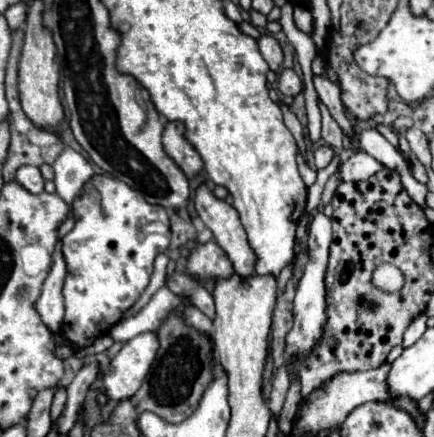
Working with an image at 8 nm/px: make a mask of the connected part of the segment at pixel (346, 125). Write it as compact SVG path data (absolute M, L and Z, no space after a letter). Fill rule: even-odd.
M324 74L314 76L314 86L316 86L318 98L326 104L326 108L328 108L330 114L332 114L332 118L340 124L340 128L342 128L346 134L352 134L352 122L350 122L350 120L346 118L346 114L344 114L338 86L336 86L332 80L328 80Z

